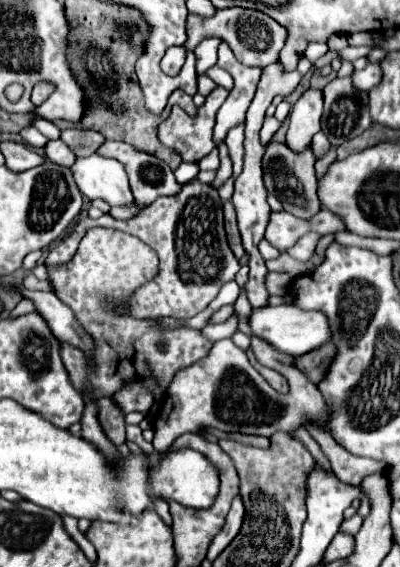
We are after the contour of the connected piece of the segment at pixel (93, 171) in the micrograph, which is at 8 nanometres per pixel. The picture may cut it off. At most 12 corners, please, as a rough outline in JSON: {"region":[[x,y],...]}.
{"region":[[91,154],[71,170],[85,198],[135,204],[117,160]]}

